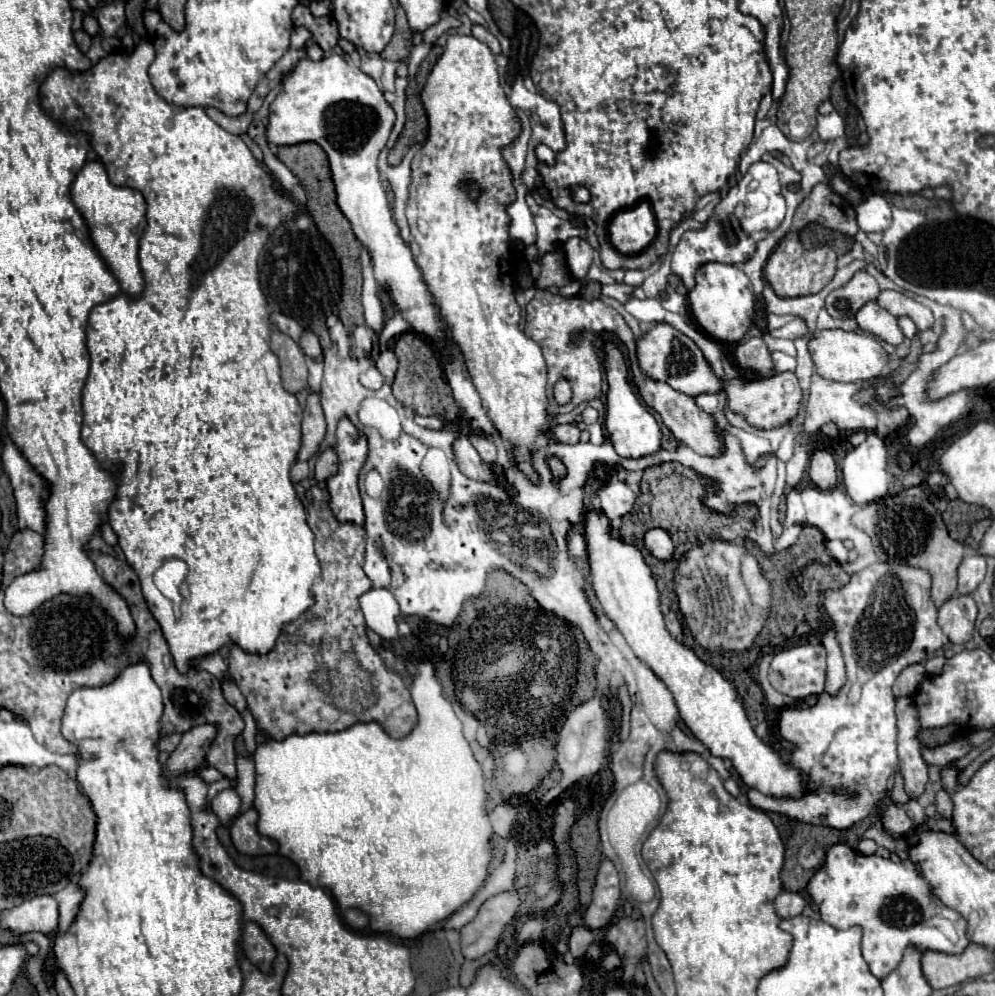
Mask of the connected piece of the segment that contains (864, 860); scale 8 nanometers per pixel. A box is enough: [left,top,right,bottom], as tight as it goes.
[806,843,968,979]

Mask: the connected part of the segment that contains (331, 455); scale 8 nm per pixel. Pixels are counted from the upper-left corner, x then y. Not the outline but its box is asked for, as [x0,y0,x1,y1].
[316,447,338,481]

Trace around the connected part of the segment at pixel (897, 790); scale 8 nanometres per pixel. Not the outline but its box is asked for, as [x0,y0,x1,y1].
[890,773,910,803]

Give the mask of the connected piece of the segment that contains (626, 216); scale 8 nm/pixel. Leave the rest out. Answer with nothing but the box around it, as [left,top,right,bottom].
[608,199,656,255]

